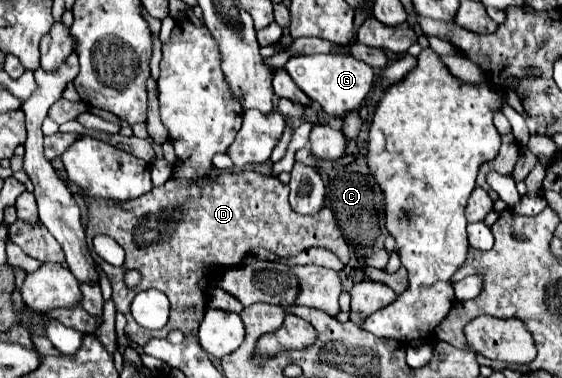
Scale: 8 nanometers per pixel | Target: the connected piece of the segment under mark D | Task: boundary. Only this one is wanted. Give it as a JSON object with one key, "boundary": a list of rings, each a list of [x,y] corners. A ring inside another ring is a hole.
{"boundary":[[[243,170],[221,172],[201,180],[167,180],[163,186],[157,186],[151,192],[127,202],[87,200],[87,244],[91,256],[99,266],[103,266],[111,280],[117,310],[121,310],[127,318],[125,334],[131,334],[131,340],[139,346],[145,346],[145,342],[151,338],[167,338],[171,330],[181,330],[185,336],[195,336],[209,302],[209,292],[201,288],[199,282],[215,280],[225,268],[239,266],[253,254],[255,248],[269,250],[279,258],[291,258],[307,248],[319,246],[331,250],[343,264],[347,264],[349,246],[335,222],[333,212],[323,208],[315,218],[303,218],[291,210],[287,194],[289,188],[279,178]],[[97,234],[107,234],[123,246],[123,268],[107,264],[93,250],[91,240]],[[127,268],[135,268],[143,274],[143,282],[137,288],[127,288],[123,284],[123,272]],[[149,288],[161,290],[171,302],[169,324],[159,332],[149,332],[133,322],[131,316],[131,300],[141,290]]]}

